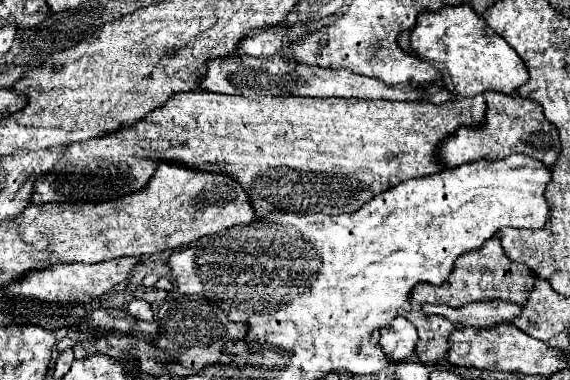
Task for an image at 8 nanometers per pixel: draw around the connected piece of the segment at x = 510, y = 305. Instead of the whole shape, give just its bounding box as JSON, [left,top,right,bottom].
[423,300,523,328]

